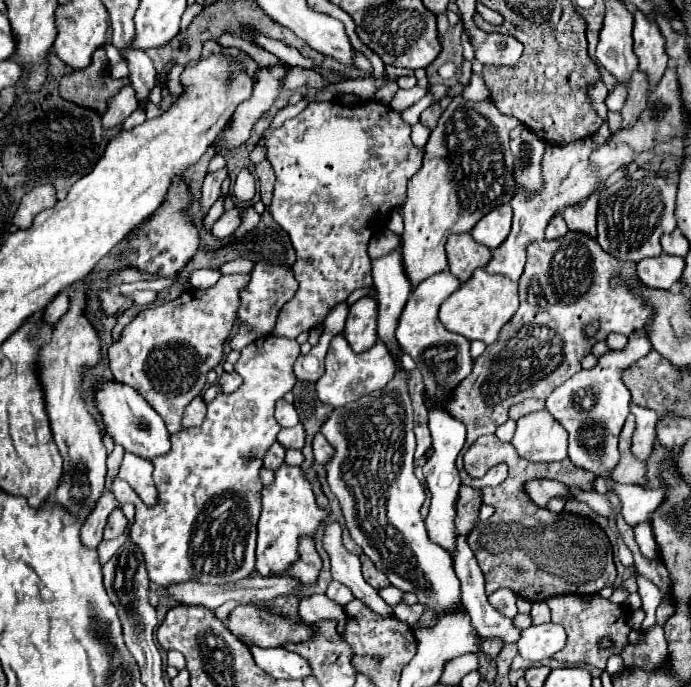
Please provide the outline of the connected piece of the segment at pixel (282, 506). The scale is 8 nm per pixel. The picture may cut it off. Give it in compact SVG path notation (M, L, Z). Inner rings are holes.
M281 464L275 470L275 480L261 490L263 510L257 524L257 572L261 576L277 576L289 570L299 558L301 536L315 536L321 523L329 516L329 510L315 502L311 482L301 466Z

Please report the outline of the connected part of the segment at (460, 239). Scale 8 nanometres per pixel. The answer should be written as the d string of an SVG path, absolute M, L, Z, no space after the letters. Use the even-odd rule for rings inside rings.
M467 232L449 236L445 250L451 274L455 274L463 282L473 274L475 268L485 266L491 260L491 250L483 244L477 244Z

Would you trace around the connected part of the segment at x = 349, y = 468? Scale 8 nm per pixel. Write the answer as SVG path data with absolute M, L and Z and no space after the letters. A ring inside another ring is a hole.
M399 368L383 390L335 408L321 432L335 448L333 460L325 466L327 480L331 492L339 498L351 538L393 586L401 592L413 592L427 610L435 614L465 610L453 560L449 552L429 542L425 522L419 514L425 492L413 474L415 434L407 372Z

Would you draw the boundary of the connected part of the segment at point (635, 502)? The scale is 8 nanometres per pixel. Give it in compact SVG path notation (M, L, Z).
M595 478L595 490L599 494L605 494L609 486L613 486L615 492L619 494L623 504L623 518L629 526L637 526L643 520L649 520L653 510L661 506L661 502L665 502L667 490L669 490L669 486L663 486L663 484L659 488L649 490L643 486L627 486L627 484L617 484L613 480Z

